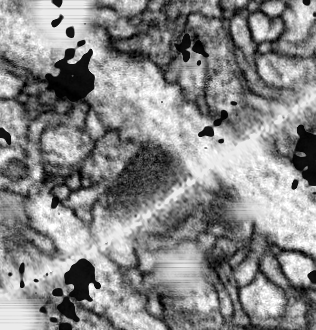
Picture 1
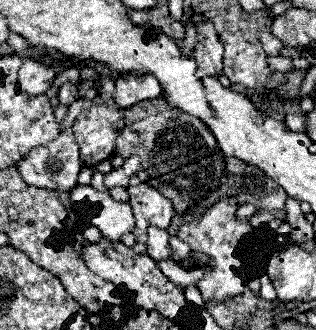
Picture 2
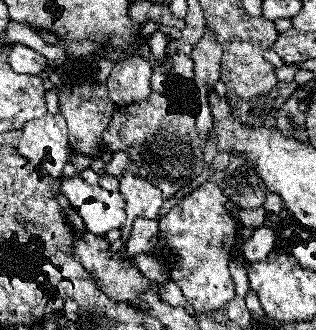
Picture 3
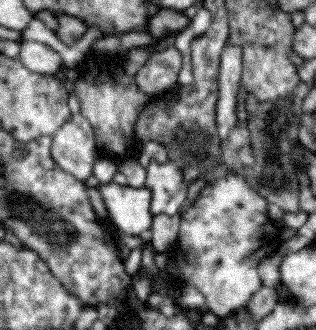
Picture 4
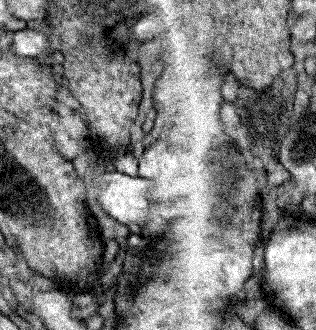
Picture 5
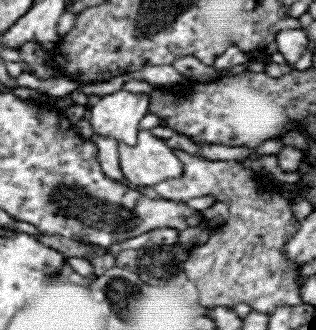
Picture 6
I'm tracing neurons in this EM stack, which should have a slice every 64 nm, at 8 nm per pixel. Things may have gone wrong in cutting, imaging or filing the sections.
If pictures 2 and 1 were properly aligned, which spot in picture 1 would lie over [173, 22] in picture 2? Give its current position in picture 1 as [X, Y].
[164, 47]

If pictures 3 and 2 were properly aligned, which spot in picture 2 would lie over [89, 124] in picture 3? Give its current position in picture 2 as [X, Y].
[102, 131]

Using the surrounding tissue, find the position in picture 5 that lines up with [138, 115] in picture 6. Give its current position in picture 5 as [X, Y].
[127, 179]

